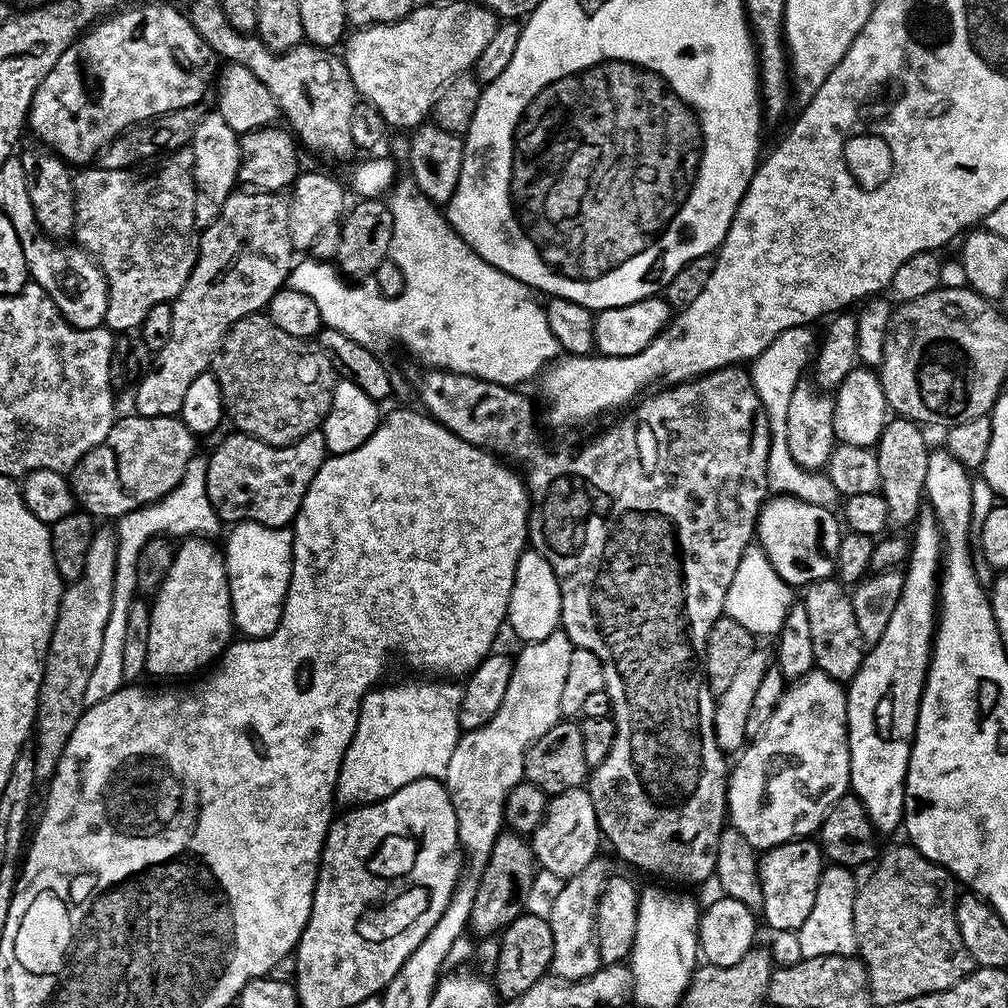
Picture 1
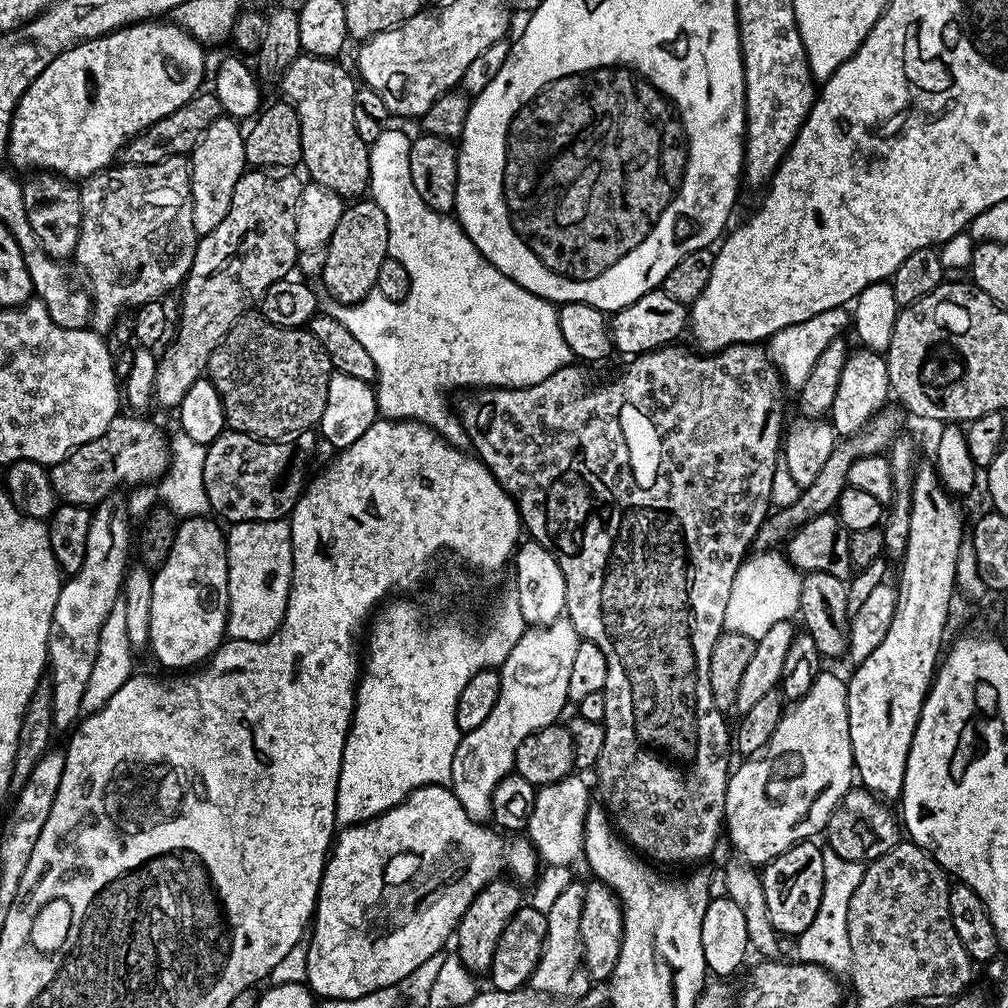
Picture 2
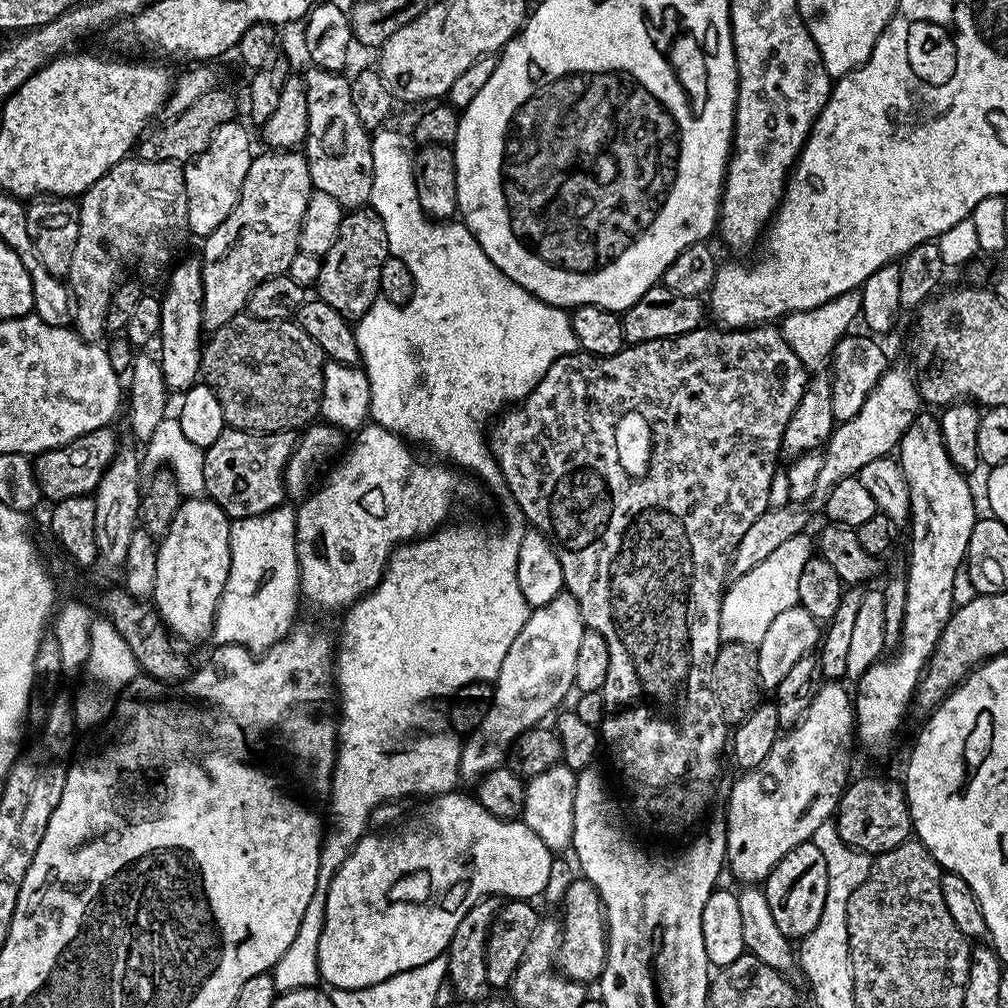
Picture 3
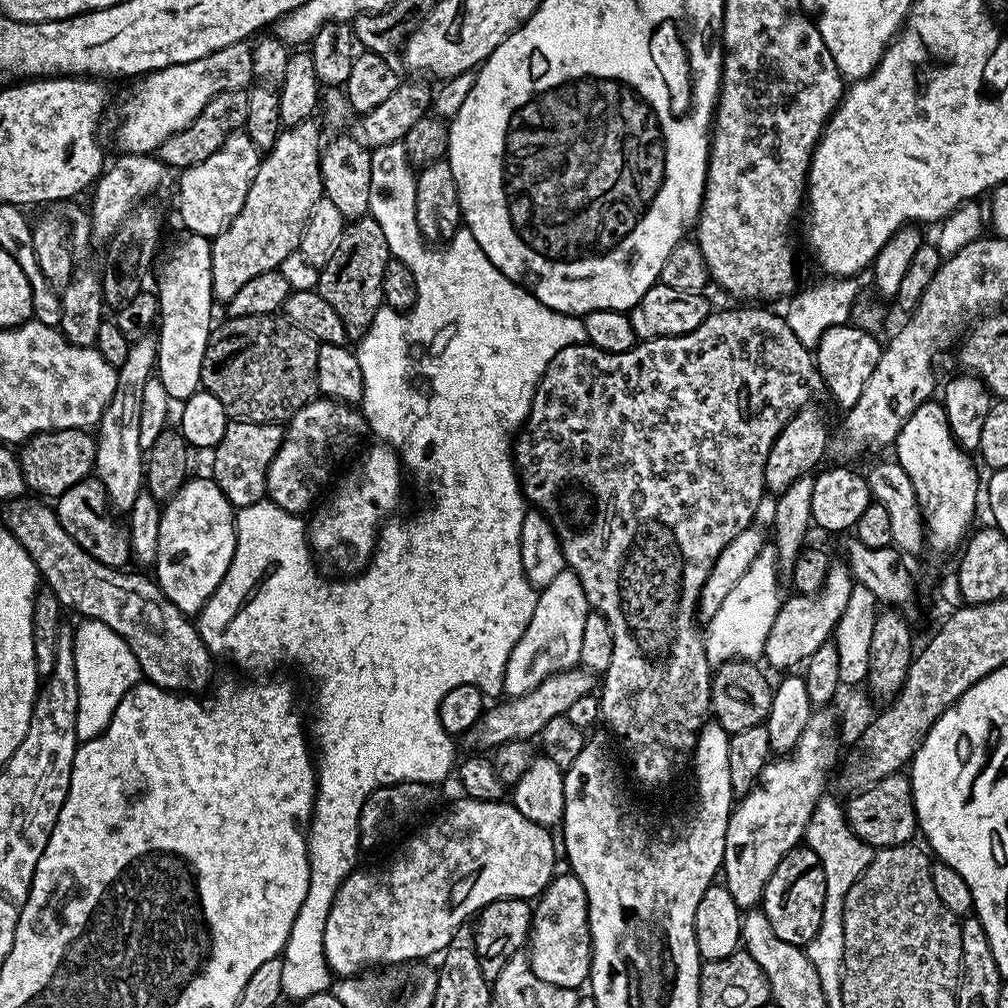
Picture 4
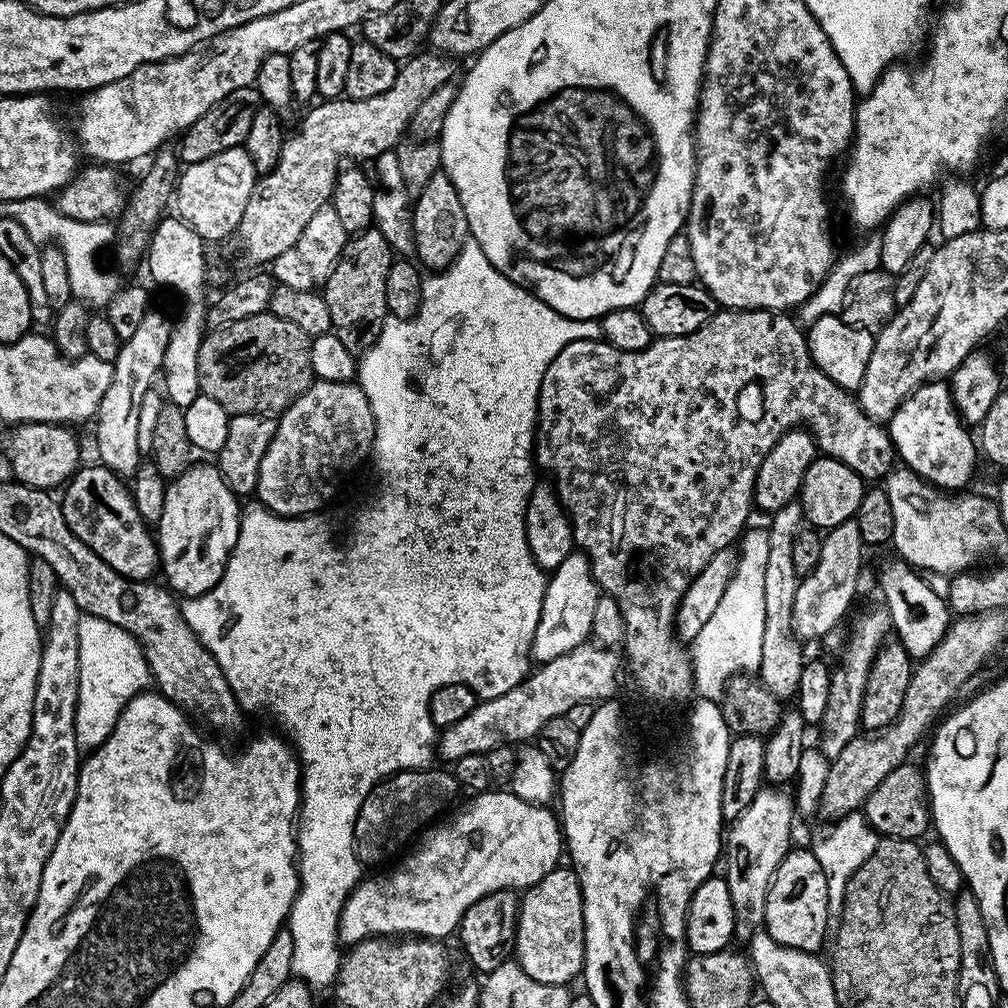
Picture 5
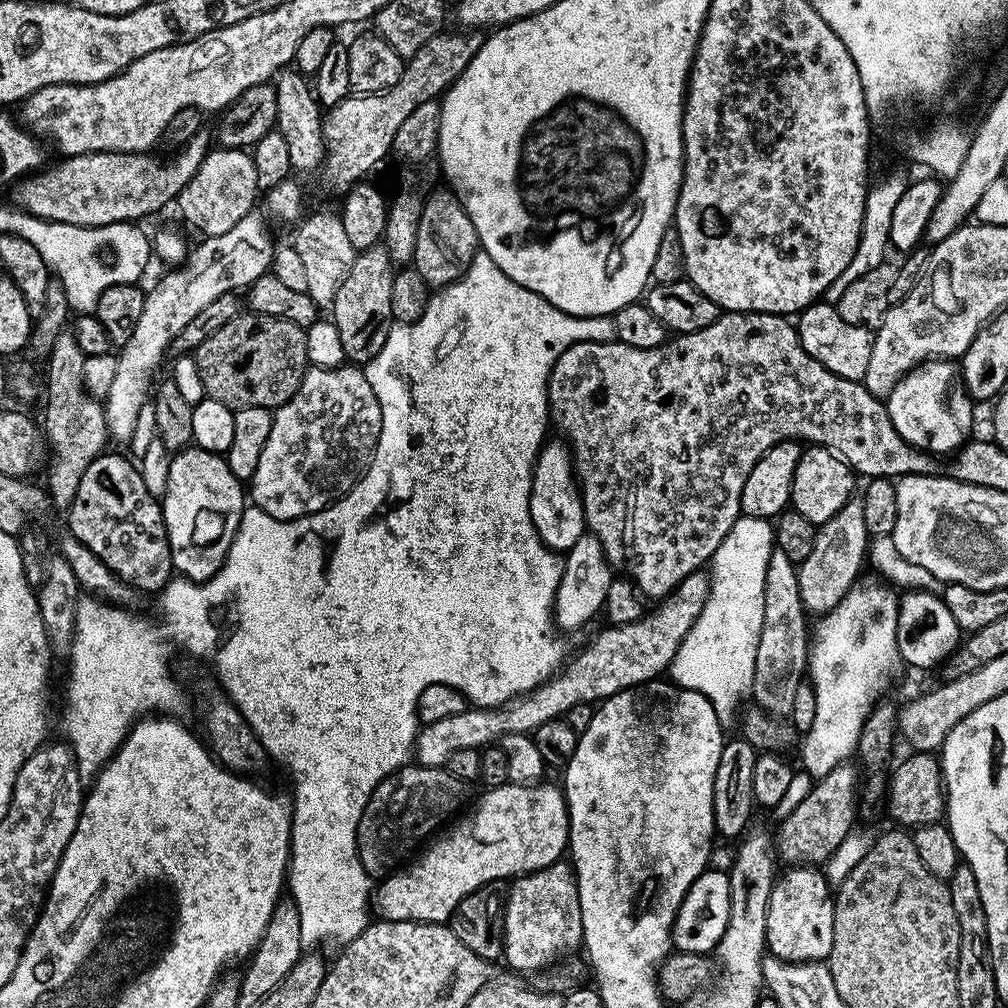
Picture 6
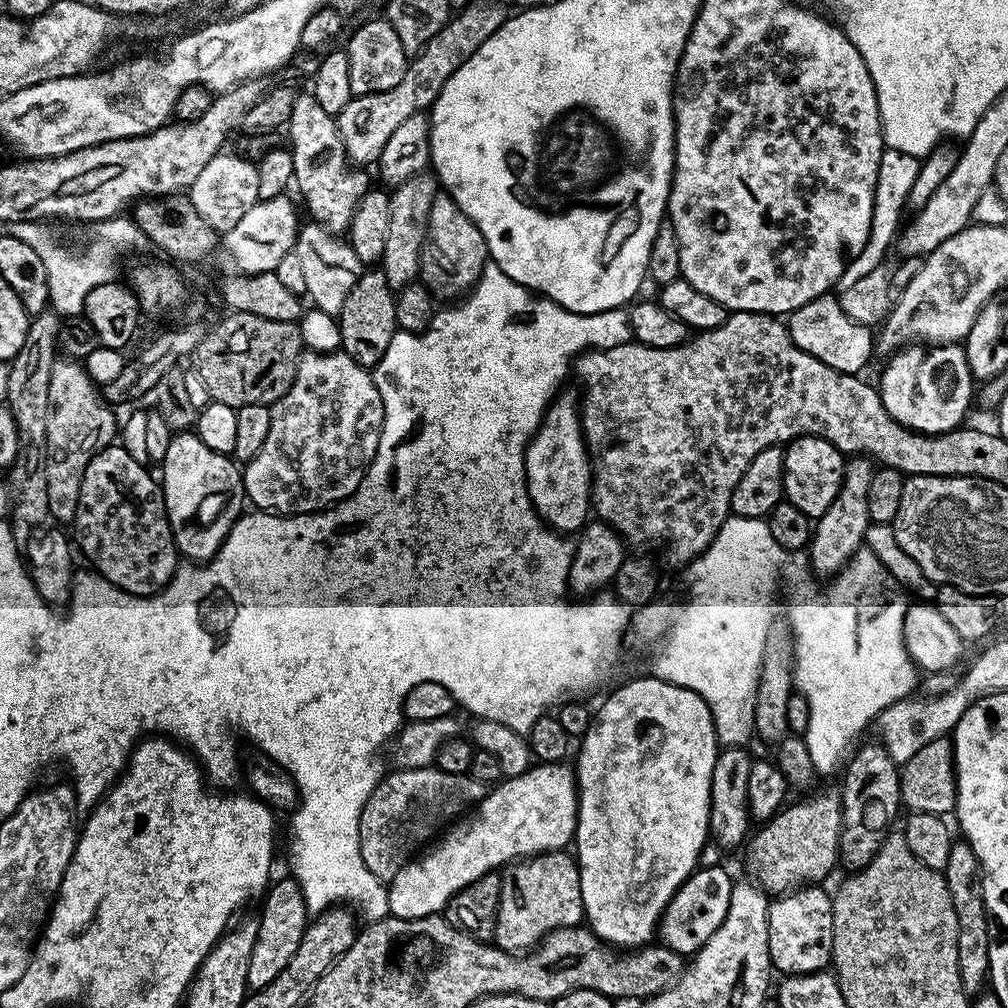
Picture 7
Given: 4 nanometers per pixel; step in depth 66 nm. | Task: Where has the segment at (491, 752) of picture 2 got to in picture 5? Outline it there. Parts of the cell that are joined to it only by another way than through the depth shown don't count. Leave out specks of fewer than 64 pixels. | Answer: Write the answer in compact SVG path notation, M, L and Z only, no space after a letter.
M579 550L571 552L562 566L551 569L547 582L542 614L538 618L538 630L534 632L530 653L531 659L536 662L558 658L591 637L594 609L602 594L600 587L596 585L588 557Z

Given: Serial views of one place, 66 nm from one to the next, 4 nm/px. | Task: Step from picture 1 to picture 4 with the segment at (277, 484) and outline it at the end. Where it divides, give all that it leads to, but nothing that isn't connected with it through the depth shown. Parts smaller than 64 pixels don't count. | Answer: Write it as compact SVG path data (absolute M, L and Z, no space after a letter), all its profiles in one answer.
M254 418L233 419L222 434L222 442L211 453L211 479L215 480L218 490L226 494L233 509L239 510L257 504L265 499L268 490L268 467L278 454L284 441L284 428L279 423L259 424Z

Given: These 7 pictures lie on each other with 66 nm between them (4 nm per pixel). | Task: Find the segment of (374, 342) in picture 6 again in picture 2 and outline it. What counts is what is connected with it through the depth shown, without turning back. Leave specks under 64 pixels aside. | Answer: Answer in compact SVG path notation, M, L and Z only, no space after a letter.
M360 198L349 203L327 244L326 266L322 273L324 288L337 304L361 304L374 291L378 282L378 269L390 253L386 214L370 198Z

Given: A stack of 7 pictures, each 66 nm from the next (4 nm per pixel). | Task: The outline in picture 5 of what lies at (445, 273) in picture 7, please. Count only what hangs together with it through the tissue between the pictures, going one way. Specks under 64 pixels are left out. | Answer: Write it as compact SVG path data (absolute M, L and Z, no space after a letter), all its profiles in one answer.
M443 170L436 172L434 178L426 182L422 194L414 198L410 208L410 231L415 259L425 269L428 267L428 270L450 267L470 238L466 210L462 210L462 202L458 198L458 190L454 190L454 182L450 182Z

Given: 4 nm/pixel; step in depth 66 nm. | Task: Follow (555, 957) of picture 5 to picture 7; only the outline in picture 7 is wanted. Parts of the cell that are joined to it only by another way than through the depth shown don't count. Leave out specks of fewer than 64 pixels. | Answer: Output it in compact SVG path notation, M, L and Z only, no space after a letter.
M567 851L541 852L539 856L517 859L503 869L494 943L504 952L523 954L549 932L577 927L584 919L580 865Z

